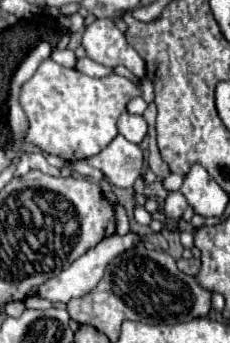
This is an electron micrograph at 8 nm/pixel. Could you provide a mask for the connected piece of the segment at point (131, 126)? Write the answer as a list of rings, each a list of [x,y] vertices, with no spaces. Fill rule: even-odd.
[[[129,112],[121,114],[117,128],[121,136],[125,136],[129,142],[135,142],[135,144],[141,144],[141,140],[147,134],[147,122],[139,114],[129,114]]]

